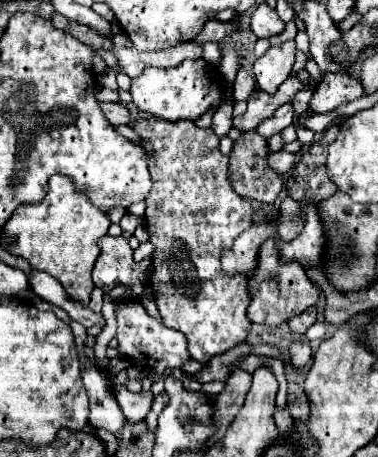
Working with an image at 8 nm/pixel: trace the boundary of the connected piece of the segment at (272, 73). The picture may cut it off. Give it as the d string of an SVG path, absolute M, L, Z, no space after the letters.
M295 40L269 48L261 58L257 58L253 72L261 90L267 94L275 94L277 88L291 76L293 62L295 62Z

